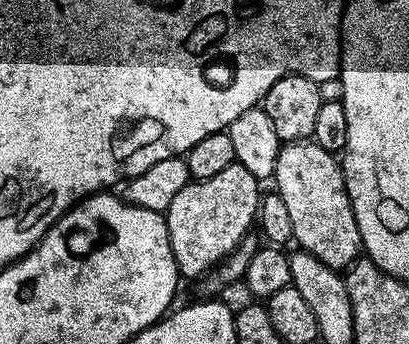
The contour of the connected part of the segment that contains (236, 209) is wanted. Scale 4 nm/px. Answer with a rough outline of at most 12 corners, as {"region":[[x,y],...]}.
{"region":[[232,163],[163,212],[178,272],[224,261],[259,215],[259,181]]}

